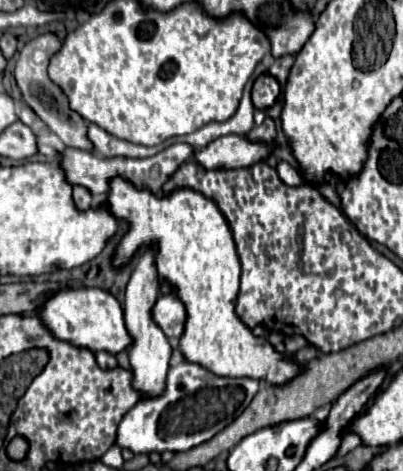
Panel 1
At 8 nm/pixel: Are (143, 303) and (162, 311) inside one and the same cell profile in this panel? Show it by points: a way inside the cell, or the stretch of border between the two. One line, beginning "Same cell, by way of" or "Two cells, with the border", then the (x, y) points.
Two cells, with the border (160, 294), (157, 302), (155, 302), (155, 306), (153, 306), (153, 320), (163, 330), (173, 347)

